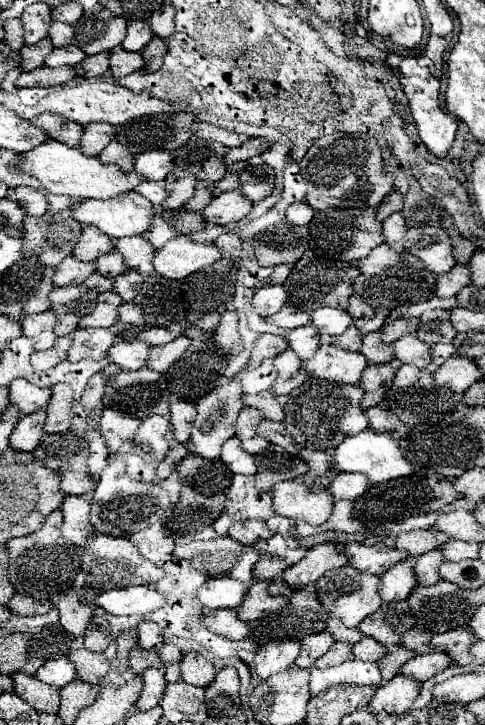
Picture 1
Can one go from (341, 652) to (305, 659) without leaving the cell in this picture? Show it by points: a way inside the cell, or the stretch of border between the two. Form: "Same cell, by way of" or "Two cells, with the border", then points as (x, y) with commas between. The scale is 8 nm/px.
Two cells, with the border (315, 667), (318, 658), (327, 654), (335, 642)

